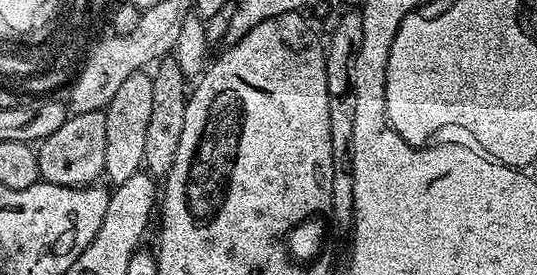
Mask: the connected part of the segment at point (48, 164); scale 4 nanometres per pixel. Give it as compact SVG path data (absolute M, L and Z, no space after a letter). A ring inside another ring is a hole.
M102 111L70 113L61 128L36 147L41 178L60 186L92 186L105 173L107 124ZM98 177L98 178L97 178Z

